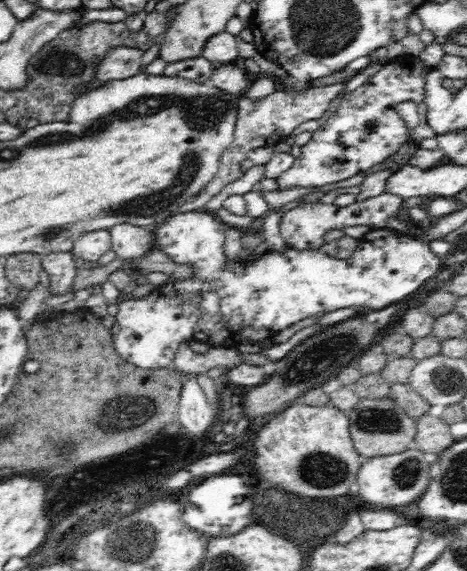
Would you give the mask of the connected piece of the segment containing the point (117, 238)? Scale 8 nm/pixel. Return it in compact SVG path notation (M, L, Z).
M117 224L108 229L112 242L111 250L119 254L119 258L127 261L145 256L154 249L149 228L133 224Z

